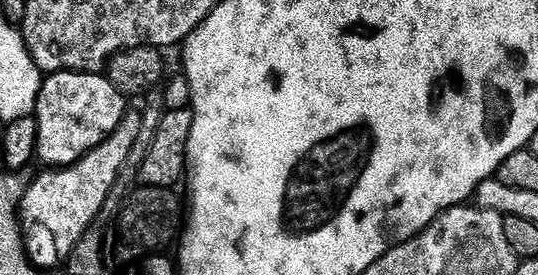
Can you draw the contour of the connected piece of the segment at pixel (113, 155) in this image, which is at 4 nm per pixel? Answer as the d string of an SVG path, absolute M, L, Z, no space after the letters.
M127 110L118 130L113 131L99 147L91 149L71 167L43 170L43 175L35 178L26 188L20 204L21 214L50 231L54 247L62 257L69 256L80 237L93 228L100 209L104 209L108 193L120 173L120 165L128 161L128 153L132 153L132 145L136 145L136 137L140 137L142 117L141 110Z

